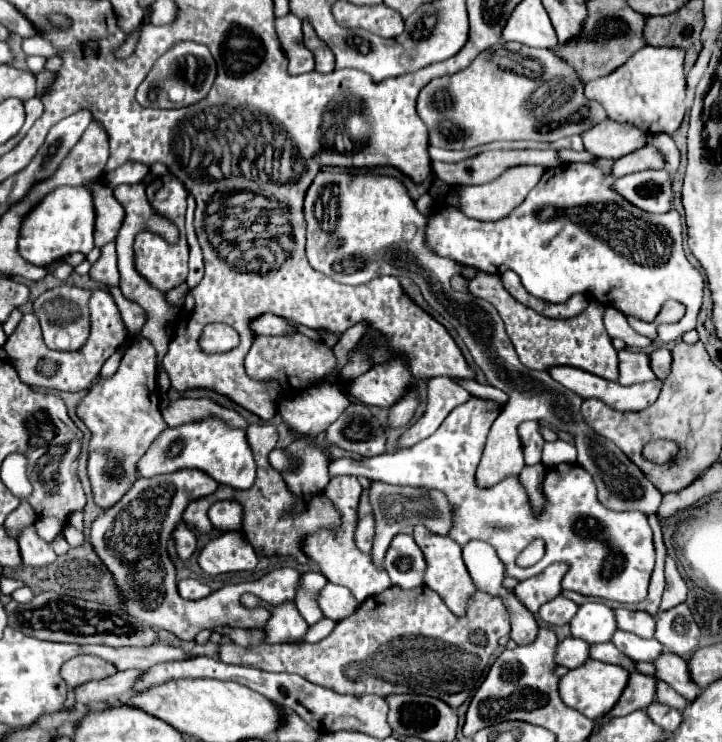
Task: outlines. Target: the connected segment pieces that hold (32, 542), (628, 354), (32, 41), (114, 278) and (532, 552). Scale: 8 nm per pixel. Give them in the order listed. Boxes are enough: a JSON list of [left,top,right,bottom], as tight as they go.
[[18,524,56,566],[618,348,654,386],[22,38,58,58],[90,242,118,286],[516,538,544,566]]

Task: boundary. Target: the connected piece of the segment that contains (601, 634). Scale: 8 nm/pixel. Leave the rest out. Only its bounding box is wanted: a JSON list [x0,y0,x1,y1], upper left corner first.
[570,602,618,644]

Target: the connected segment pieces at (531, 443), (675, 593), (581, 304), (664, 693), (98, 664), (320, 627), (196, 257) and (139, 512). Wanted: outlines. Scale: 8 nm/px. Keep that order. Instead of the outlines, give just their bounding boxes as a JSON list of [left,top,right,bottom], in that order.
[[518,422,544,466],[660,556,688,610],[550,294,588,318],[656,682,688,710],[60,654,118,688],[304,618,336,642],[186,192,204,288],[90,470,300,640]]

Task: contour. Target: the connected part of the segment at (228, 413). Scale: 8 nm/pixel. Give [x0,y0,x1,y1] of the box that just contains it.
[162,398,248,428]

